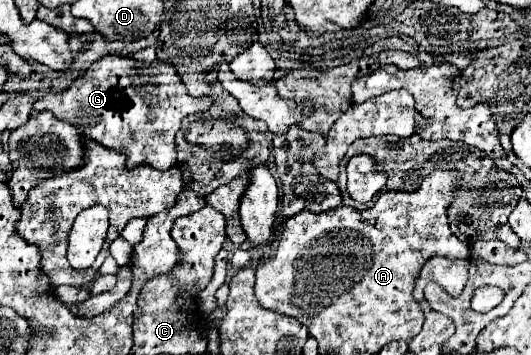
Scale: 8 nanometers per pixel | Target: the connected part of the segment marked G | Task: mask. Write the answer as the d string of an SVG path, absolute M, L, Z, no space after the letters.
M108 54L106 58L100 58L98 62L94 62L86 74L78 76L70 88L66 88L62 94L46 94L42 96L40 100L34 102L34 110L36 112L42 112L42 110L48 110L52 112L58 120L64 120L64 122L70 122L72 126L78 128L80 134L92 138L92 140L98 140L100 144L108 146L108 148L114 148L114 150L120 150L124 148L126 152L126 162L130 168L138 166L138 164L150 164L158 170L168 170L176 164L176 142L174 142L174 136L176 132L180 130L180 122L182 118L190 116L190 114L204 114L208 112L212 106L212 98L210 96L198 96L198 98L192 98L178 72L174 70L172 64L168 62L160 62L160 60L154 60L150 64L146 62L138 62L134 58L122 58L120 54Z

